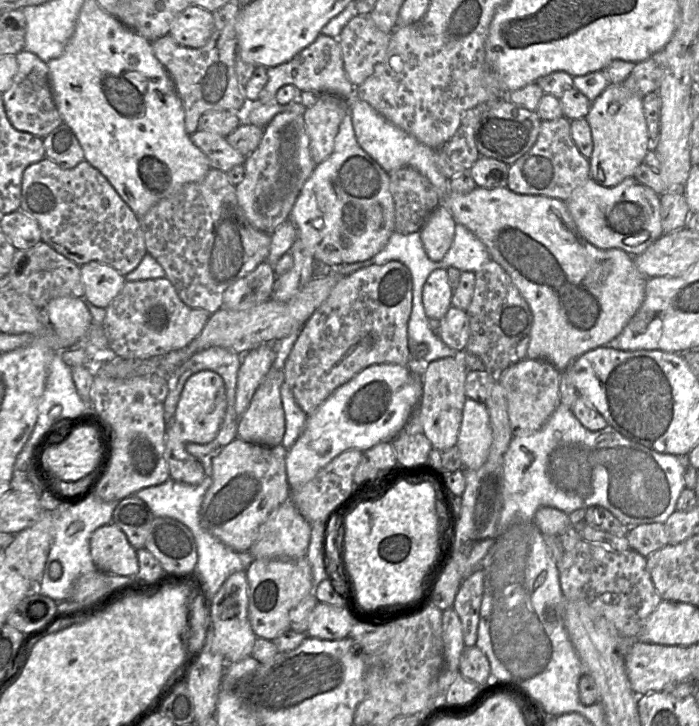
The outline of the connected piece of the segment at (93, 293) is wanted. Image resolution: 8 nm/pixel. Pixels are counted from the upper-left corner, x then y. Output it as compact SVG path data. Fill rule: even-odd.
M91 261L80 266L81 281L86 302L106 308L119 294L125 284L125 278L111 266Z

